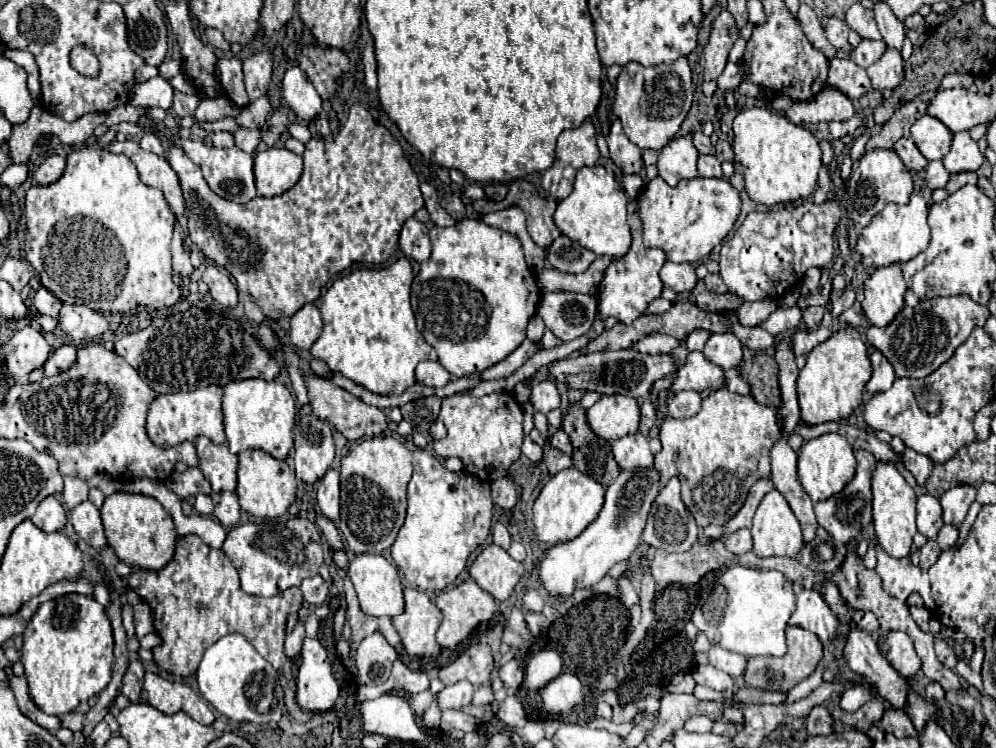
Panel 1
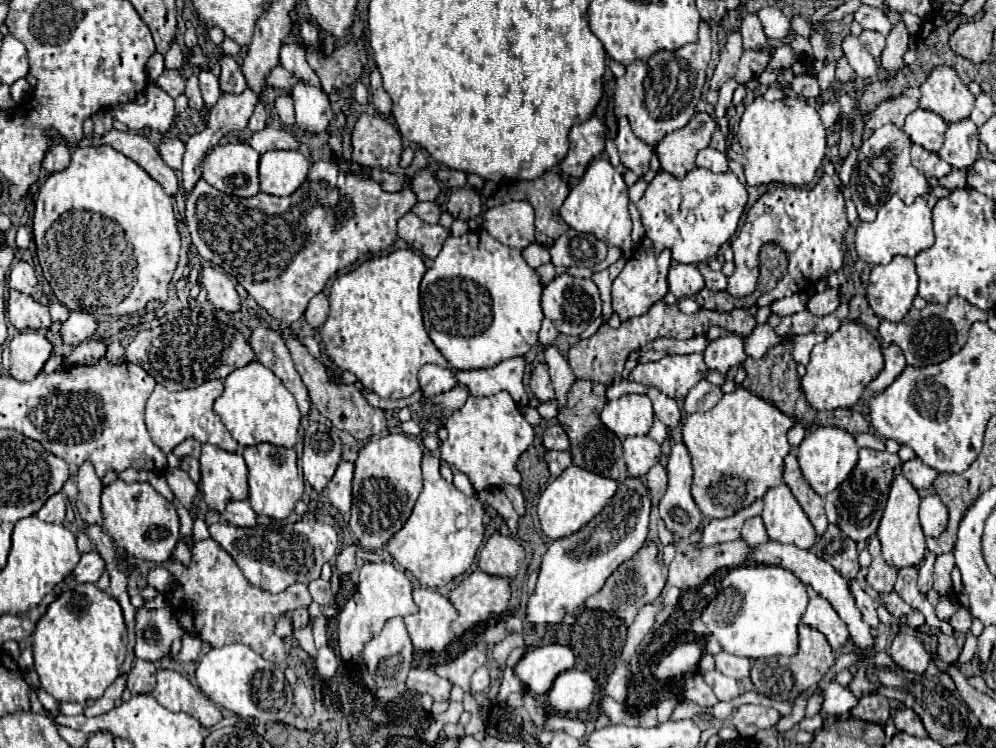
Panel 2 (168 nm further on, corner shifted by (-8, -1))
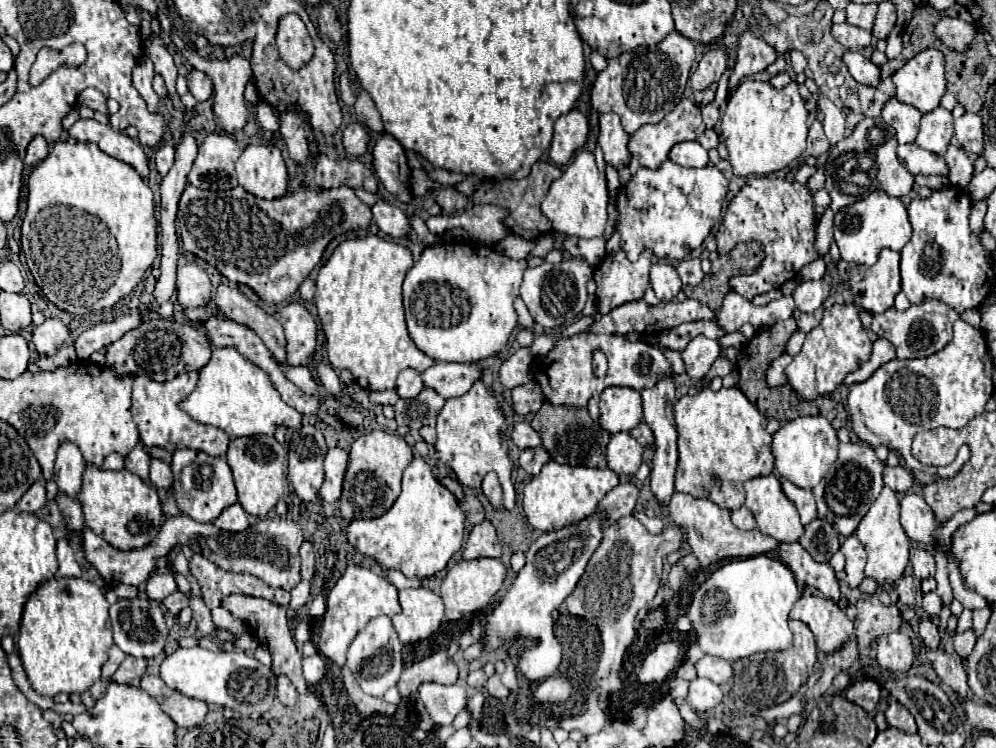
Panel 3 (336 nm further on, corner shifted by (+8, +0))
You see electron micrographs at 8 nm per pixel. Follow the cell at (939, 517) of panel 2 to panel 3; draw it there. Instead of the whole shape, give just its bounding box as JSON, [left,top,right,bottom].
[900,494,974,555]

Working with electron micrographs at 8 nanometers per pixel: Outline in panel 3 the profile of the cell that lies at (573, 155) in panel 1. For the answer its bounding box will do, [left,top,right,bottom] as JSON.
[550,110,588,166]

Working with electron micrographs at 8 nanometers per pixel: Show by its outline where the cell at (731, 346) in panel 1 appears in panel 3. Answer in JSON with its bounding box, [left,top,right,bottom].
[682,336,720,380]

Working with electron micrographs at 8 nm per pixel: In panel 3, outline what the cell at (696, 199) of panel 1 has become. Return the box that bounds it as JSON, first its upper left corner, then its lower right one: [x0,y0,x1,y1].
[616,160,728,262]

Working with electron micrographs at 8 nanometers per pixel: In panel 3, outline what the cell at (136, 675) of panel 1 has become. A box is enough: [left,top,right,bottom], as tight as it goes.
[112,656,146,686]

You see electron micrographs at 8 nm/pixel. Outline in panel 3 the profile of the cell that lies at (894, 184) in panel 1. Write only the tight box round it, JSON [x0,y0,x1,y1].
[824,118,914,212]

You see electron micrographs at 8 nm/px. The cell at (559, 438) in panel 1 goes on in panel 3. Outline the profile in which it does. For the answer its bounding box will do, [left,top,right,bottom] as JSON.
[512,422,540,450]

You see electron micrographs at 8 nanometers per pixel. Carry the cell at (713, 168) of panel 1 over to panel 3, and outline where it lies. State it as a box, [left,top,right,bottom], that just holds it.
[668,140,708,168]

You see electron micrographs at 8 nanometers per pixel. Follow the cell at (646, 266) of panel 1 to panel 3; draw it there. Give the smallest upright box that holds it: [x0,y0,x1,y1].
[594,250,654,314]

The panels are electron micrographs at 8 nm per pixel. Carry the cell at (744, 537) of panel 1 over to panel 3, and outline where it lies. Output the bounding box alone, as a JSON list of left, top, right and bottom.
[732,506,756,530]

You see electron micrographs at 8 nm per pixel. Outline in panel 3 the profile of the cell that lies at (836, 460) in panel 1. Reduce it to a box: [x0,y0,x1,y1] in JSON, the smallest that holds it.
[770,416,838,488]

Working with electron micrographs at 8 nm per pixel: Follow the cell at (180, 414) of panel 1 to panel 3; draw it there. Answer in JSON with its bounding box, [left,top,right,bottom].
[132,372,228,456]

